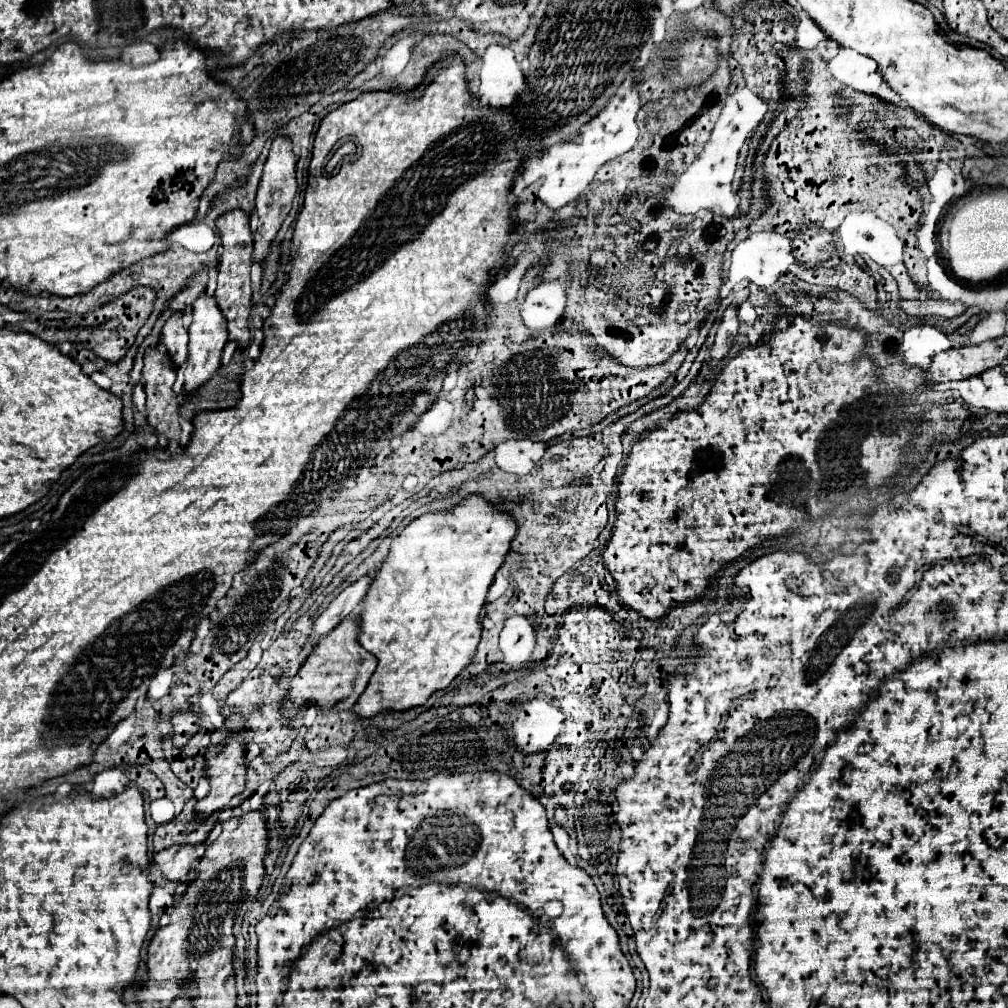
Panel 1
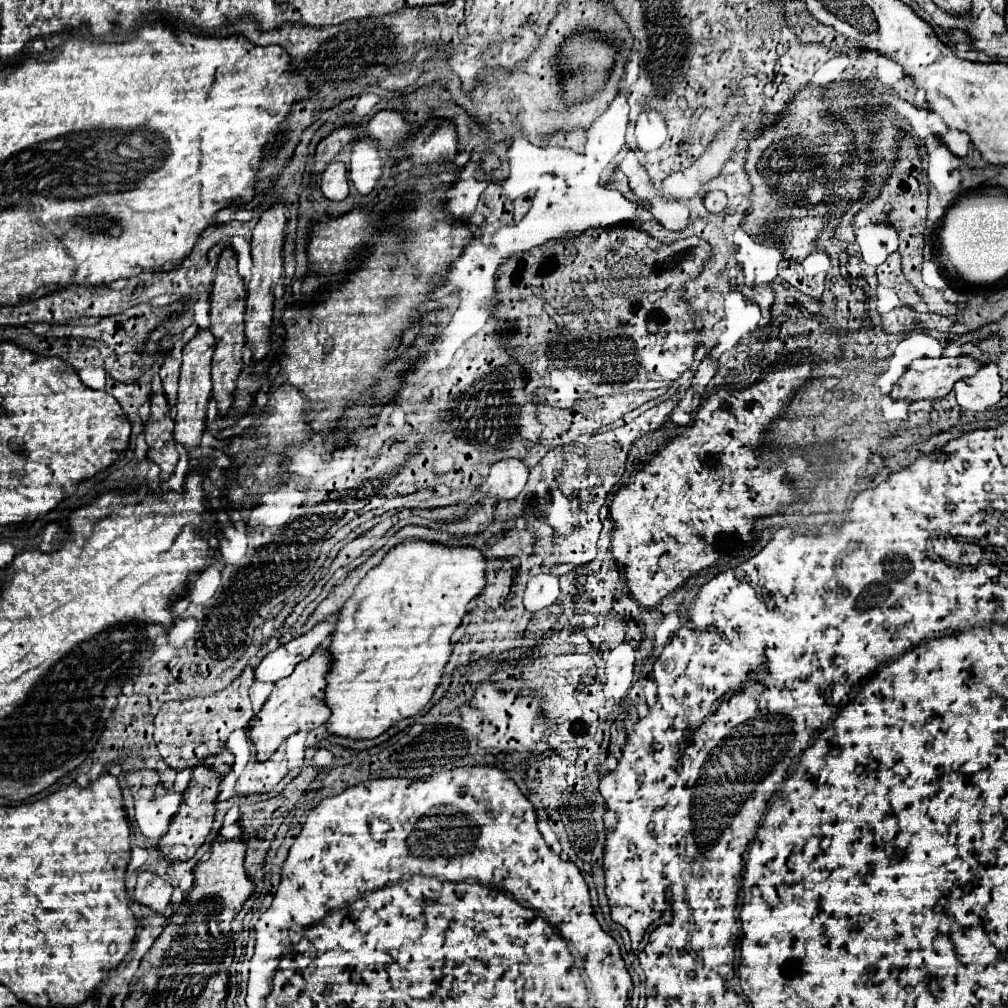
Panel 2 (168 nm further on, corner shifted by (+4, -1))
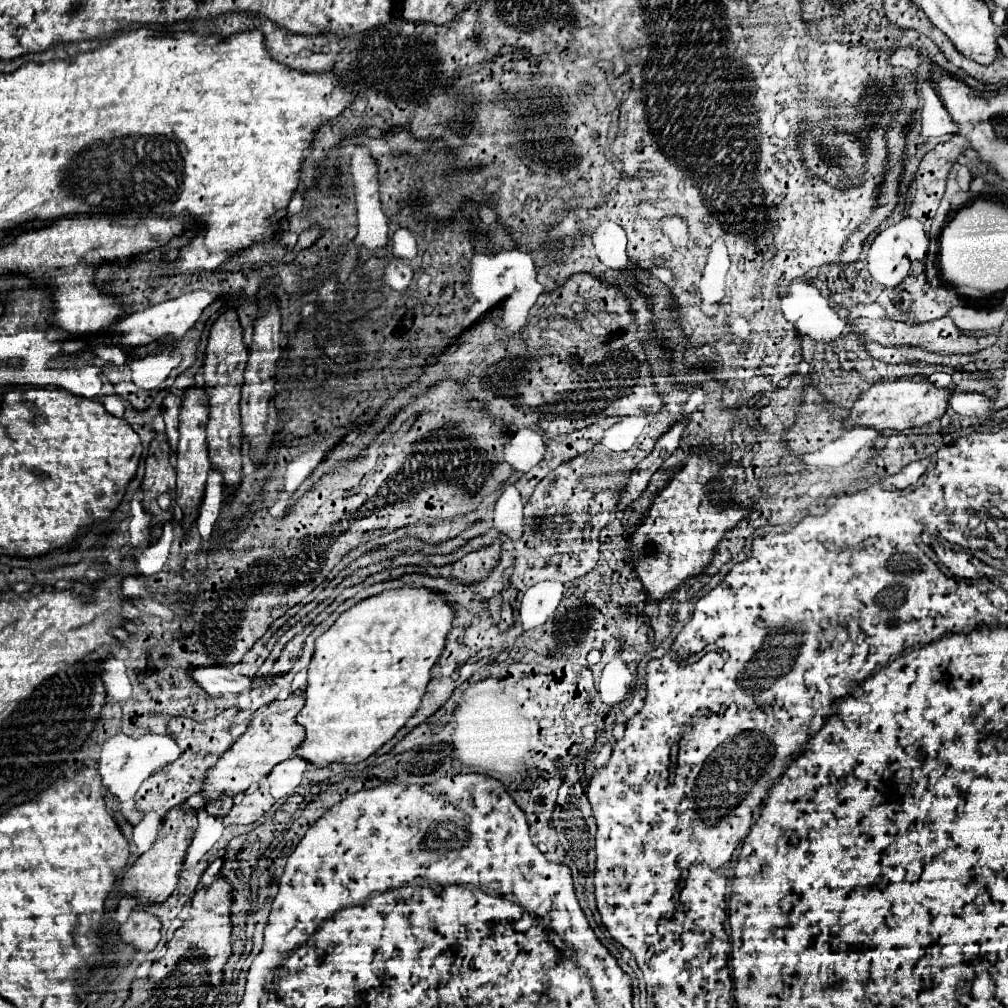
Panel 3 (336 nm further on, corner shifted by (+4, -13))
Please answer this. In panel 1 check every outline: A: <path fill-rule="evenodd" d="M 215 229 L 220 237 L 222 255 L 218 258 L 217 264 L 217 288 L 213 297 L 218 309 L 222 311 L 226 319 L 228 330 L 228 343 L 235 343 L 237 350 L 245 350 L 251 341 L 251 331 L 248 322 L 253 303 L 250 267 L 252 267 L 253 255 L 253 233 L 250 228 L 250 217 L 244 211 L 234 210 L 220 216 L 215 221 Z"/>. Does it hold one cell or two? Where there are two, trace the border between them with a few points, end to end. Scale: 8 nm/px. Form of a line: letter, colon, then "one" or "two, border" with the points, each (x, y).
A: one

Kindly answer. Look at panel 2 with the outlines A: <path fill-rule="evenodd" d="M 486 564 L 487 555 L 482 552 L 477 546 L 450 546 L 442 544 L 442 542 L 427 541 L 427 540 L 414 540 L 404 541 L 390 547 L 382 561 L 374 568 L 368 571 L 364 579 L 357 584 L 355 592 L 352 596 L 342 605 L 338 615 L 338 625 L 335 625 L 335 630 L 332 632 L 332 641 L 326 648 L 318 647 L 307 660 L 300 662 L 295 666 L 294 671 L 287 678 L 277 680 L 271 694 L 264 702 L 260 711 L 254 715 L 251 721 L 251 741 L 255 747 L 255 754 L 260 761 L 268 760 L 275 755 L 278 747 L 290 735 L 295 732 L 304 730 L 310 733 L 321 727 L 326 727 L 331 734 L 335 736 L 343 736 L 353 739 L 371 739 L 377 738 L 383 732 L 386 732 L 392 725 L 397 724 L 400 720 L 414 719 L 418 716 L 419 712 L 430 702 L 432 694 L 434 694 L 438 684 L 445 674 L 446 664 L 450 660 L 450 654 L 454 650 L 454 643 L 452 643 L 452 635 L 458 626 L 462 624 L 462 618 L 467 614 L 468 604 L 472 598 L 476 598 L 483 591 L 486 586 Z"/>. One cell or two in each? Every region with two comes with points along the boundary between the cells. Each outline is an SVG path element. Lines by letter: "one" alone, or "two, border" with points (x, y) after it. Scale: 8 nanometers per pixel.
A: two, border (328, 649), (331, 662), (325, 676), (324, 701), (330, 714), (326, 726)

